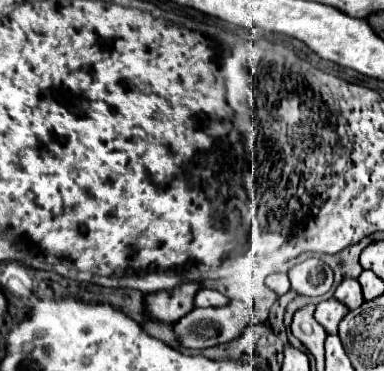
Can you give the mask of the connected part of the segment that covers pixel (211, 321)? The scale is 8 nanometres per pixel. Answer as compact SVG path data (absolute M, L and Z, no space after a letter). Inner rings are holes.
M230 301L218 309L192 309L174 325L174 331L184 347L204 349L236 339L250 323L252 307L242 301Z

